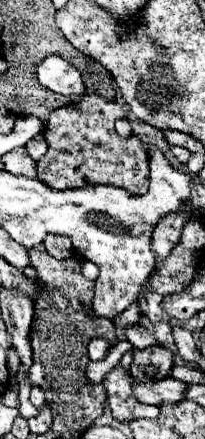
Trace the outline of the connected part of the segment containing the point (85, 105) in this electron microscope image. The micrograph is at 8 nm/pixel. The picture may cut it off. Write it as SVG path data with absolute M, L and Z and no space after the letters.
M83 95L77 103L55 109L45 123L47 153L37 161L37 179L51 189L79 189L87 185L115 185L133 195L149 189L149 155L137 135L127 139L115 131L115 121L127 117L117 101Z

